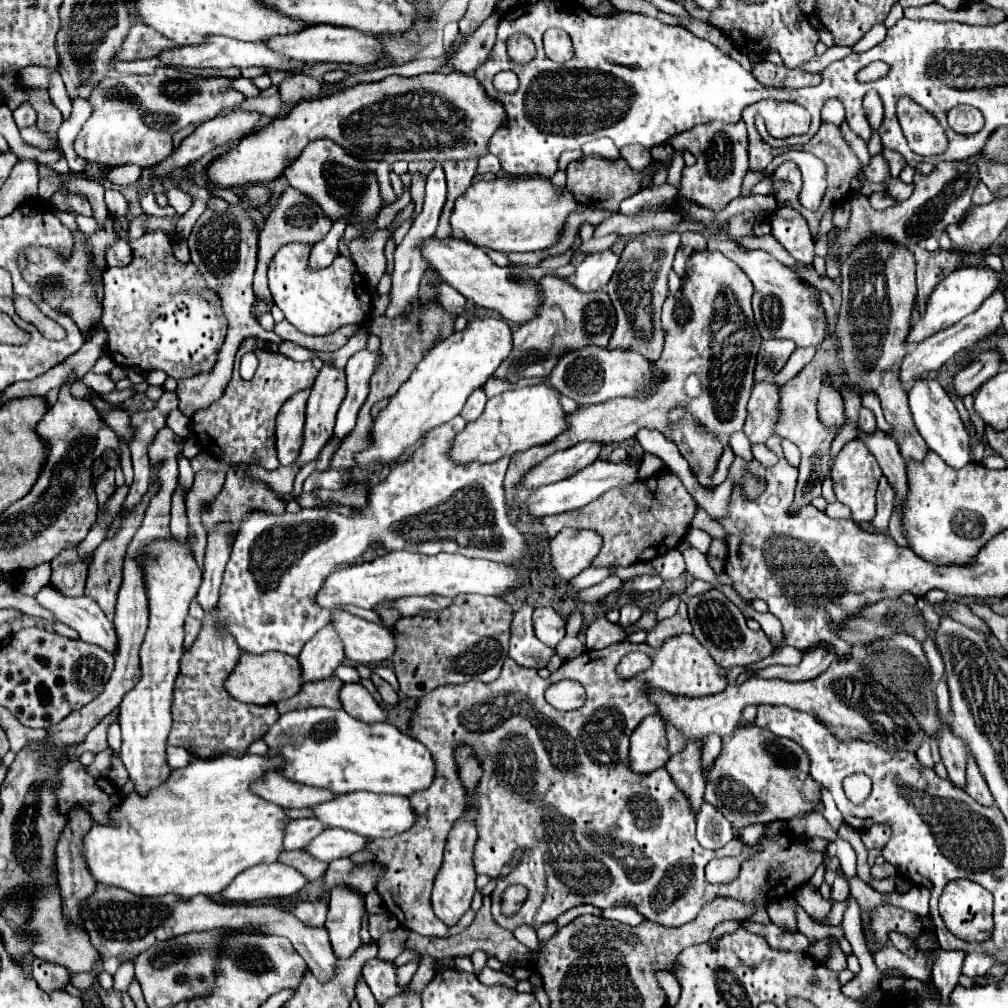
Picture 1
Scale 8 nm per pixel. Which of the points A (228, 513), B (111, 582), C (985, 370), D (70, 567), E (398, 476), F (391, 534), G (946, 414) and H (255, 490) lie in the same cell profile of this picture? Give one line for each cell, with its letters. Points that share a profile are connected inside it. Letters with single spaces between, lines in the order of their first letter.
A H
B
C
D
E F
G

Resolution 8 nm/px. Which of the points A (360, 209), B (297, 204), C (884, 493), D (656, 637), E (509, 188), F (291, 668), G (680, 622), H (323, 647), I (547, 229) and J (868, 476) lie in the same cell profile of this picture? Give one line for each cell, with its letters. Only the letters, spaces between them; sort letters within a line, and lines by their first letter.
A
B
C
D G
E I
F
H
J

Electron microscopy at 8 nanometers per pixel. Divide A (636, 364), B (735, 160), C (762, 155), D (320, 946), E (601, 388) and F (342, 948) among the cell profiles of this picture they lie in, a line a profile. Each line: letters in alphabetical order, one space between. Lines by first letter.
A E
B
C
D
F

